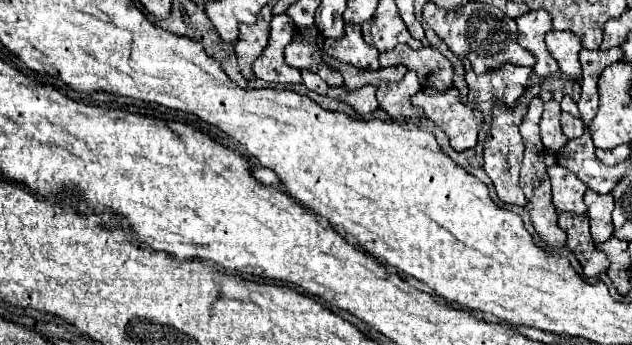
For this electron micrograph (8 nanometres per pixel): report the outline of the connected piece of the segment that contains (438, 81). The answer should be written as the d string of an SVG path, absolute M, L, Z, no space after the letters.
M396 46L394 50L380 54L382 68L396 64L404 64L408 70L414 70L424 88L436 88L436 90L452 88L454 68L450 60L444 58L440 50L432 46L422 46L418 50L412 50L408 46Z

